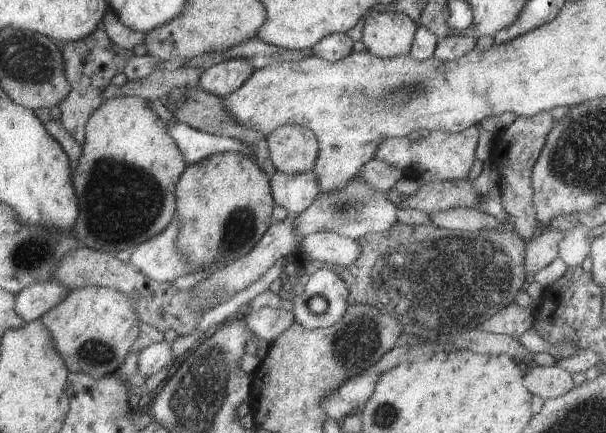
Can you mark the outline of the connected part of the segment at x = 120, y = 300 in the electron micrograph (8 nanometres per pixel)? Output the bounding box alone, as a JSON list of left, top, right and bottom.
[38,286,139,378]

